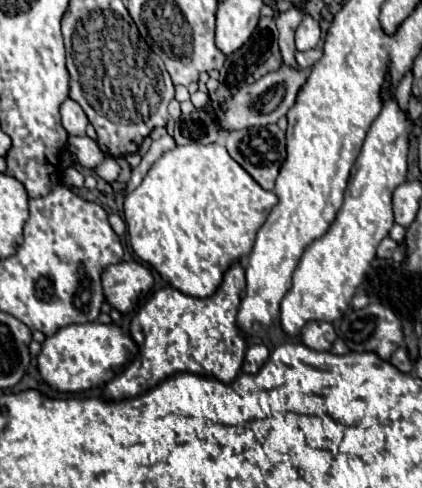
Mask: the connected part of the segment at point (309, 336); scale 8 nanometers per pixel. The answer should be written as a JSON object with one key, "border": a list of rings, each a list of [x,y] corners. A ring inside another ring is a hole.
{"border":[[[308,321],[302,329],[302,343],[316,351],[330,351],[334,341],[336,341],[336,333],[332,323]]]}

